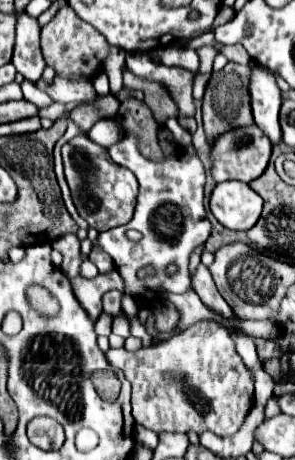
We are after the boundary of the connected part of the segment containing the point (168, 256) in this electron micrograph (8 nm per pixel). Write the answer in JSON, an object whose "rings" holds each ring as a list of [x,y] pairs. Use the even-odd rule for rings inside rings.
{"rings":[[[124,135],[122,141],[118,141],[108,149],[112,161],[116,165],[130,169],[140,183],[140,195],[138,195],[134,219],[124,227],[114,227],[110,231],[100,233],[98,243],[114,259],[114,265],[126,283],[126,293],[128,289],[130,289],[130,295],[144,295],[144,291],[186,293],[192,287],[188,257],[194,251],[194,247],[202,245],[210,235],[210,221],[206,219],[206,211],[202,203],[204,179],[206,179],[204,167],[196,155],[186,155],[186,153],[182,153],[182,157],[180,155],[168,157],[162,163],[148,161],[140,155],[136,143],[138,143],[136,137]],[[128,229],[140,231],[144,235],[142,241],[138,243],[130,241],[126,237]],[[168,263],[178,265],[178,273],[174,277],[166,275]],[[146,265],[154,267],[154,275],[140,281],[136,277],[136,271]]]}

